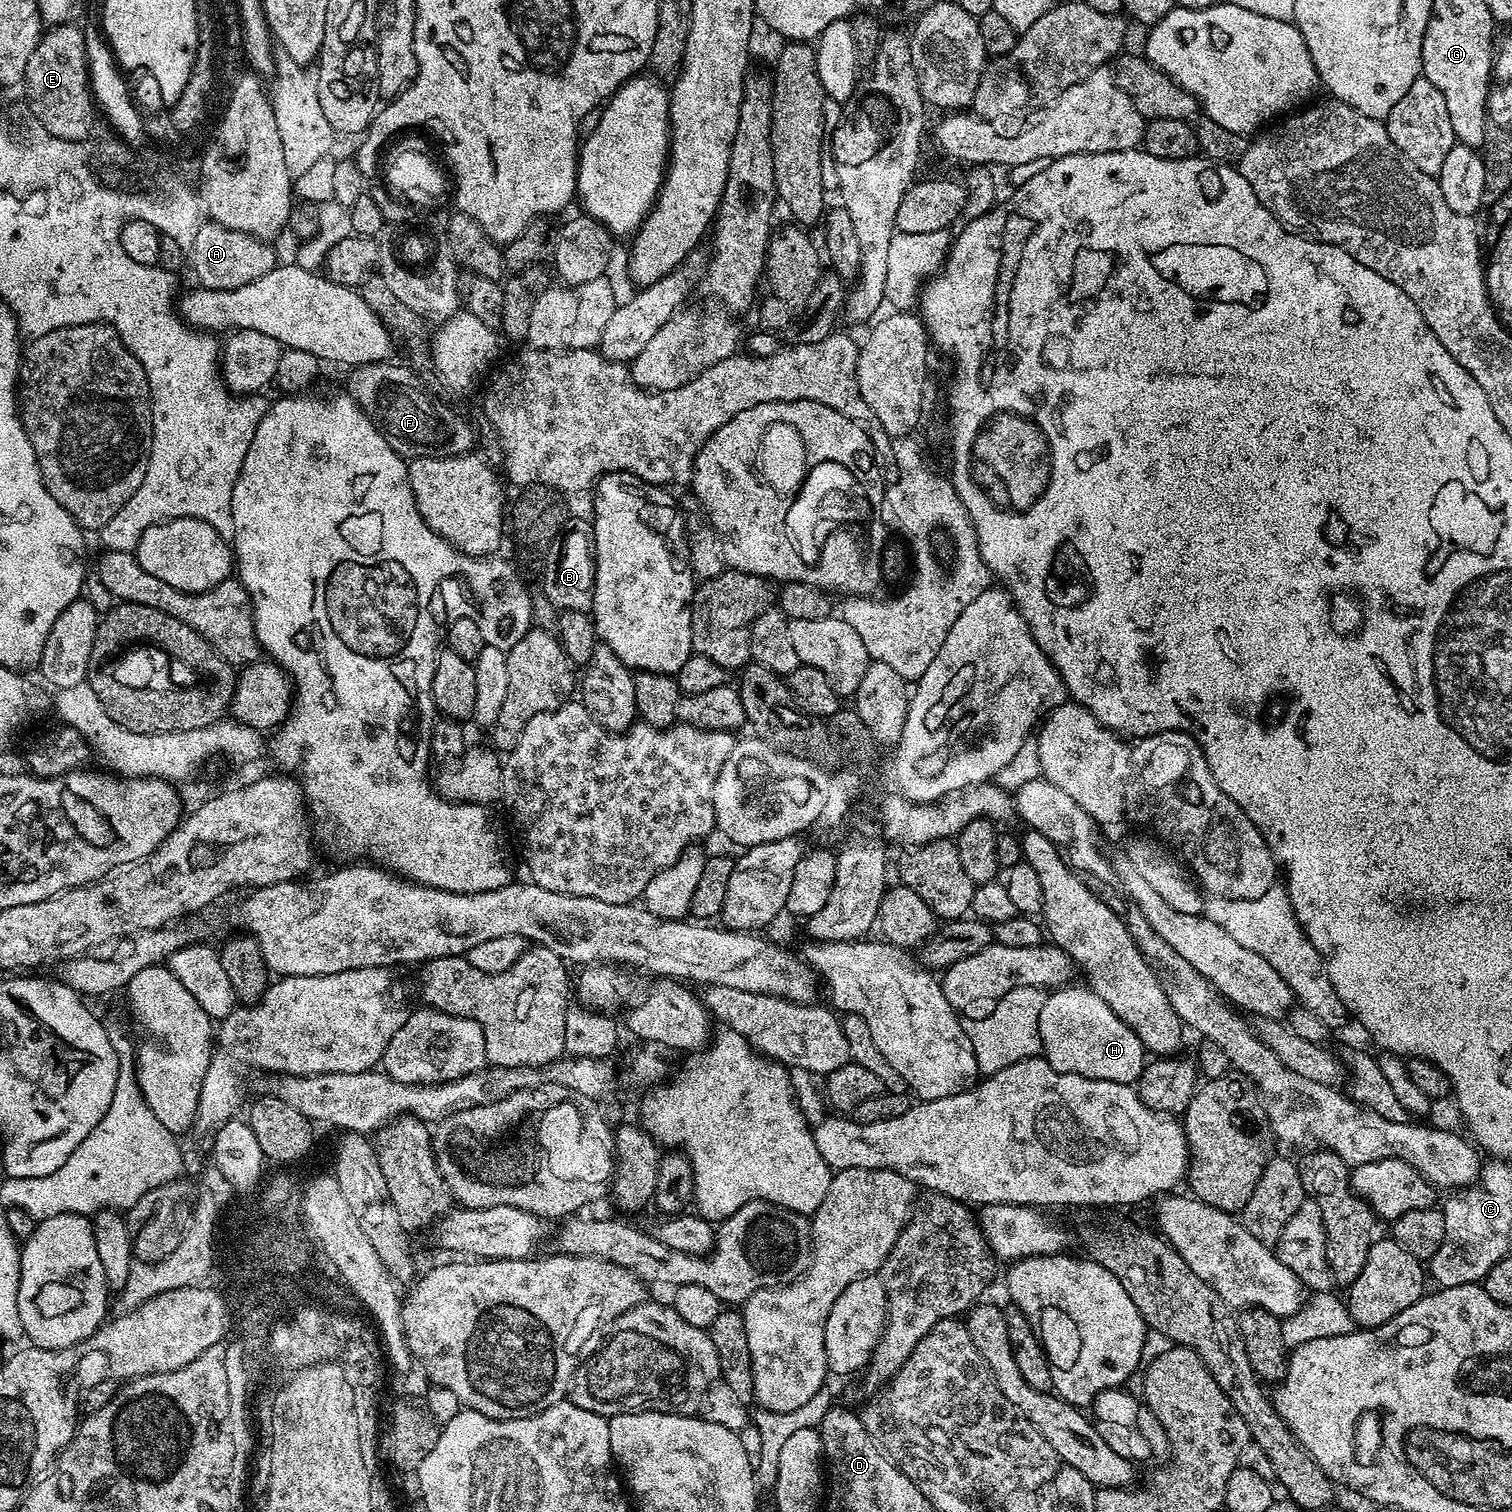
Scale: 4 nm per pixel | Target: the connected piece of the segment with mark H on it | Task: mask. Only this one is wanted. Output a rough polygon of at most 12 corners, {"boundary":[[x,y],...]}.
{"boundary":[[1057,988],[1043,1059],[1135,1085],[1144,1043],[1091,988]]}

